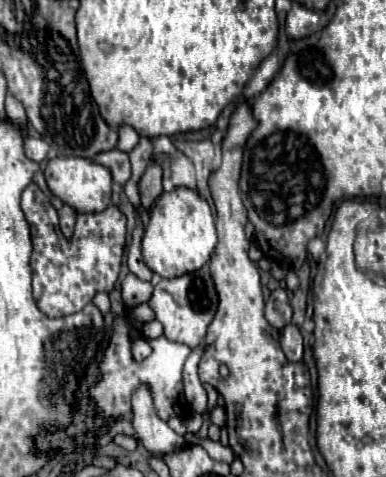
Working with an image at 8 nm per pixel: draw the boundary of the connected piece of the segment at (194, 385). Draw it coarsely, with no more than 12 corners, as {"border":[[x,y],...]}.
{"border":[[206,344],[192,350],[184,364],[184,394],[194,412],[208,408],[198,364]]}

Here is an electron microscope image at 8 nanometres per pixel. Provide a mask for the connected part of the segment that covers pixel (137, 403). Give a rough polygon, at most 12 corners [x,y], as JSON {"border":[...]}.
{"border":[[148,384],[132,394],[132,424],[150,454],[184,448],[156,412]]}

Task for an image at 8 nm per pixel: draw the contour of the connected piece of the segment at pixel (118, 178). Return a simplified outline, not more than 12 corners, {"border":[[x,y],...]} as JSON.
{"border":[[120,150],[100,152],[98,164],[110,168],[114,182],[124,186],[132,176],[130,160]]}

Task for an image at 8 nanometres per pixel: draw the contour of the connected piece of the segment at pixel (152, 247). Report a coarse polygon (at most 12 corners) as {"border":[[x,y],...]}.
{"border":[[194,190],[164,192],[142,256],[160,278],[212,260],[218,236]]}

